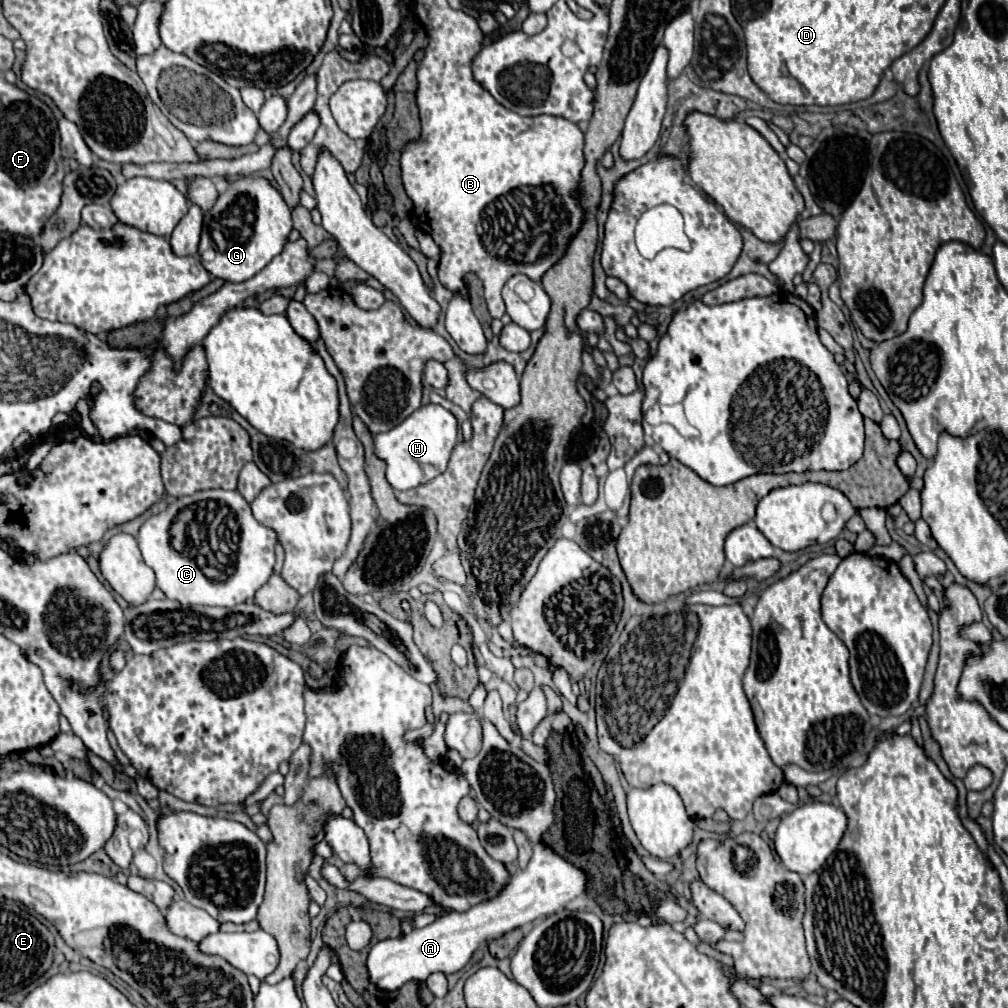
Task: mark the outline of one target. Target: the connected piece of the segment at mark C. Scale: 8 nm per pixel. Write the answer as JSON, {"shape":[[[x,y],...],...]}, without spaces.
{"shape":[[[204,490],[182,496],[160,514],[148,518],[138,534],[138,546],[144,562],[156,572],[156,586],[166,598],[188,606],[226,606],[232,608],[248,598],[272,576],[276,534],[254,520],[250,504],[236,490]]]}

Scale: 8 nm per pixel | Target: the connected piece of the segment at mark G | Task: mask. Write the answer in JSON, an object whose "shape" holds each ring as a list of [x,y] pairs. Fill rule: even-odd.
{"shape":[[[248,176],[230,180],[212,210],[204,214],[200,254],[214,248],[216,256],[210,262],[202,260],[202,266],[224,282],[244,282],[256,276],[276,254],[282,252],[290,230],[290,208],[268,180]]]}

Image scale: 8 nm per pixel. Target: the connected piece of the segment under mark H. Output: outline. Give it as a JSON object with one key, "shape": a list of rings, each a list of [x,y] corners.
{"shape":[[[426,404],[414,410],[396,428],[376,434],[376,456],[386,462],[386,478],[394,490],[410,490],[442,474],[458,442],[458,420],[440,404]]]}

